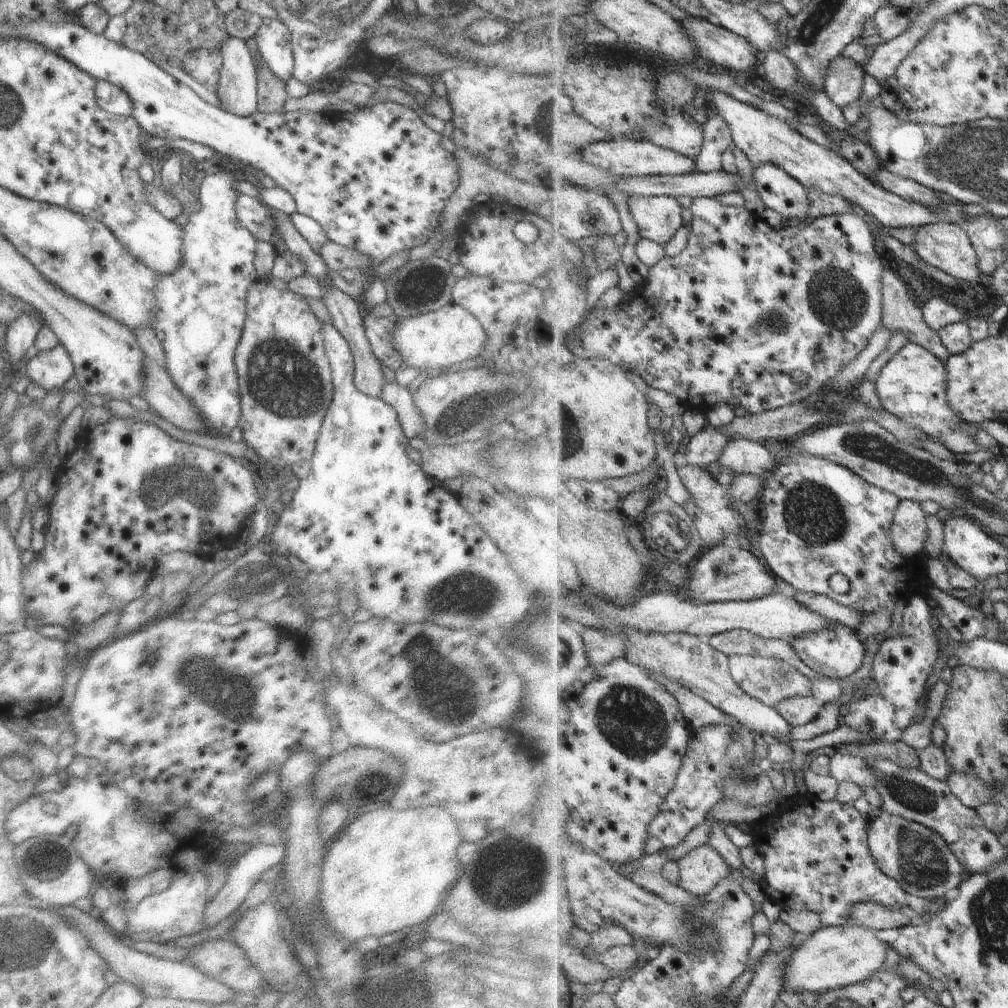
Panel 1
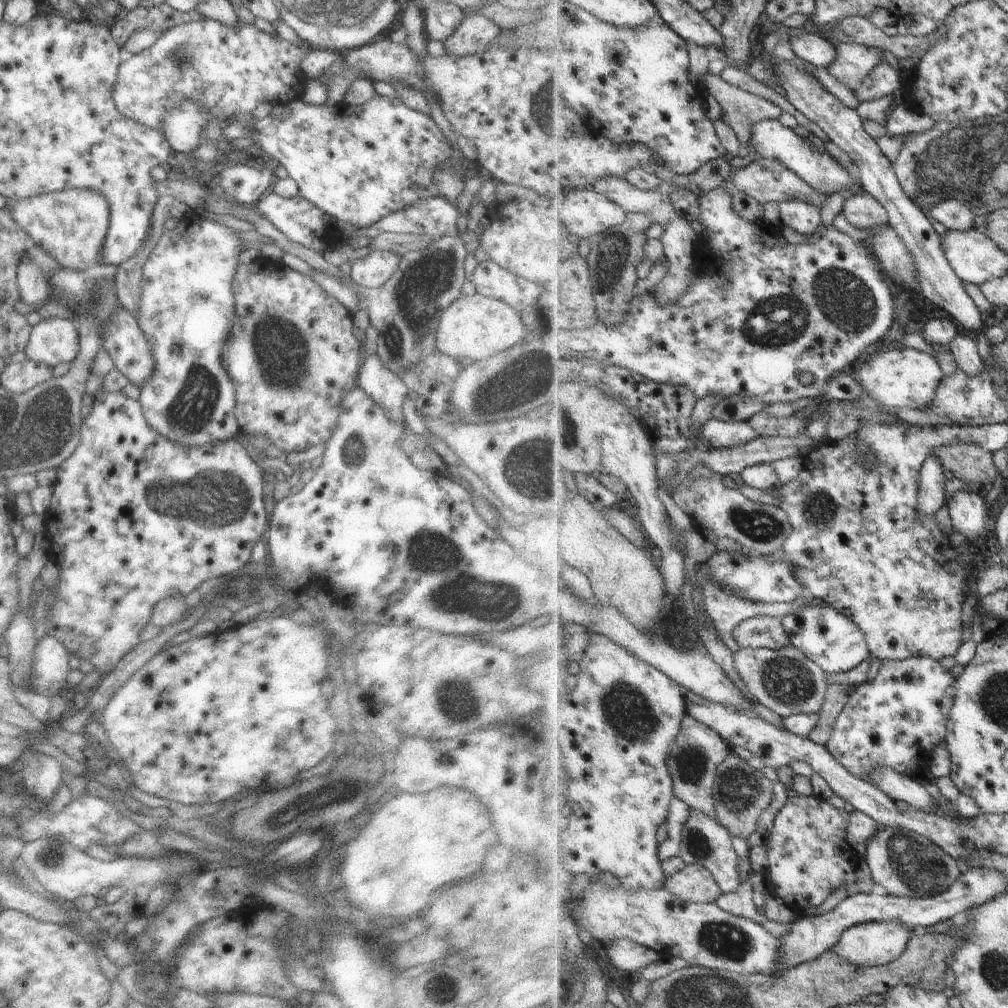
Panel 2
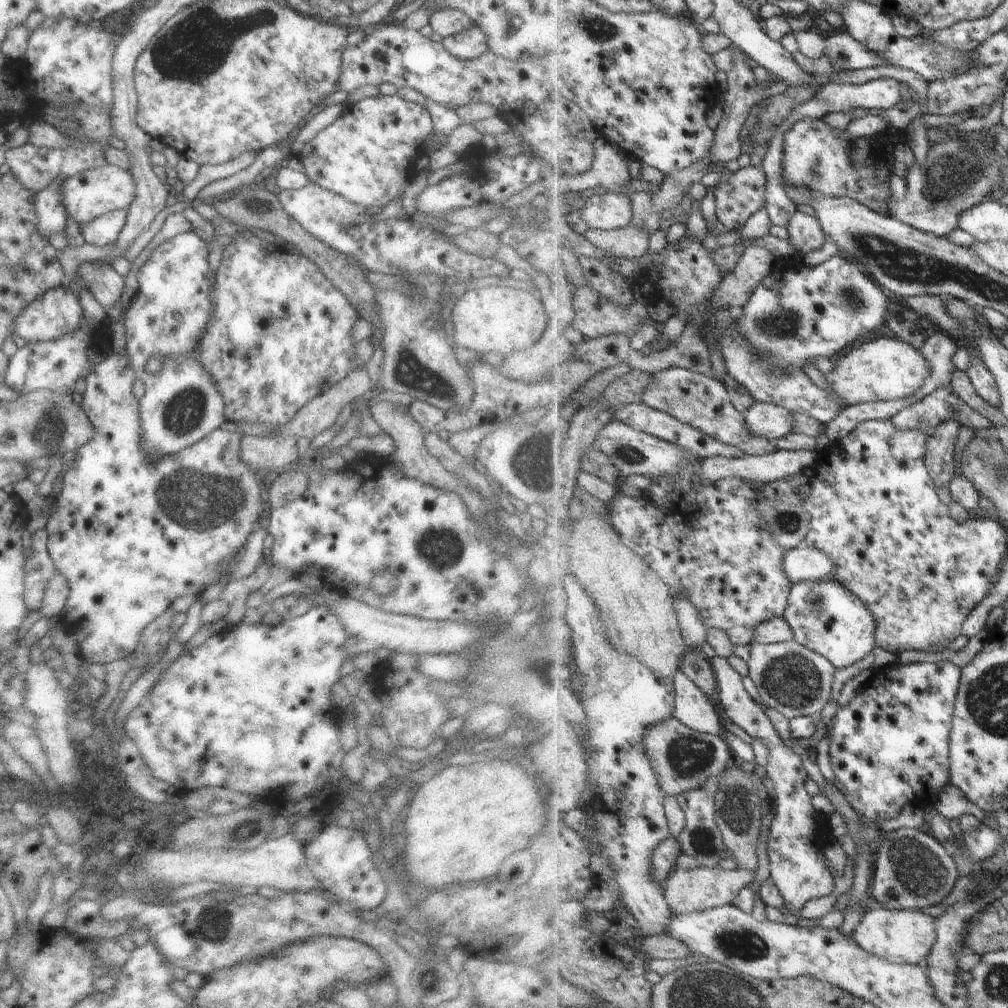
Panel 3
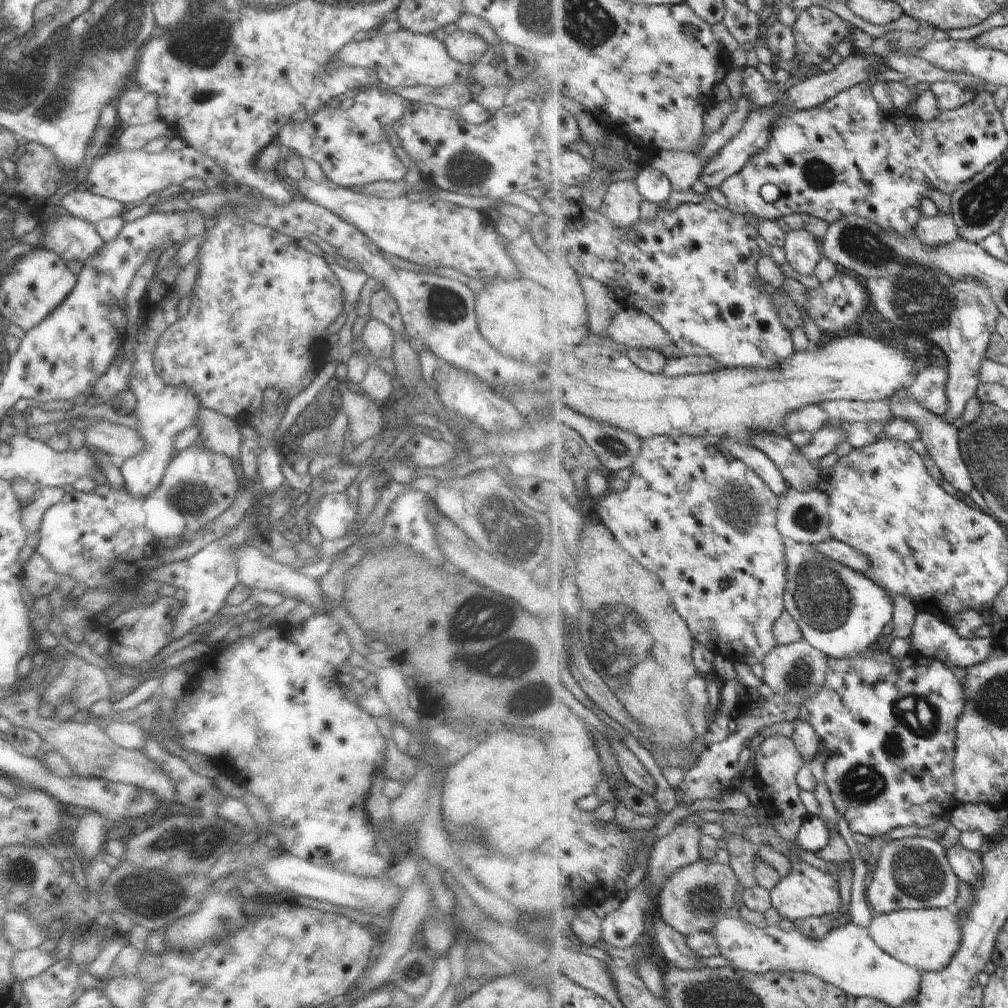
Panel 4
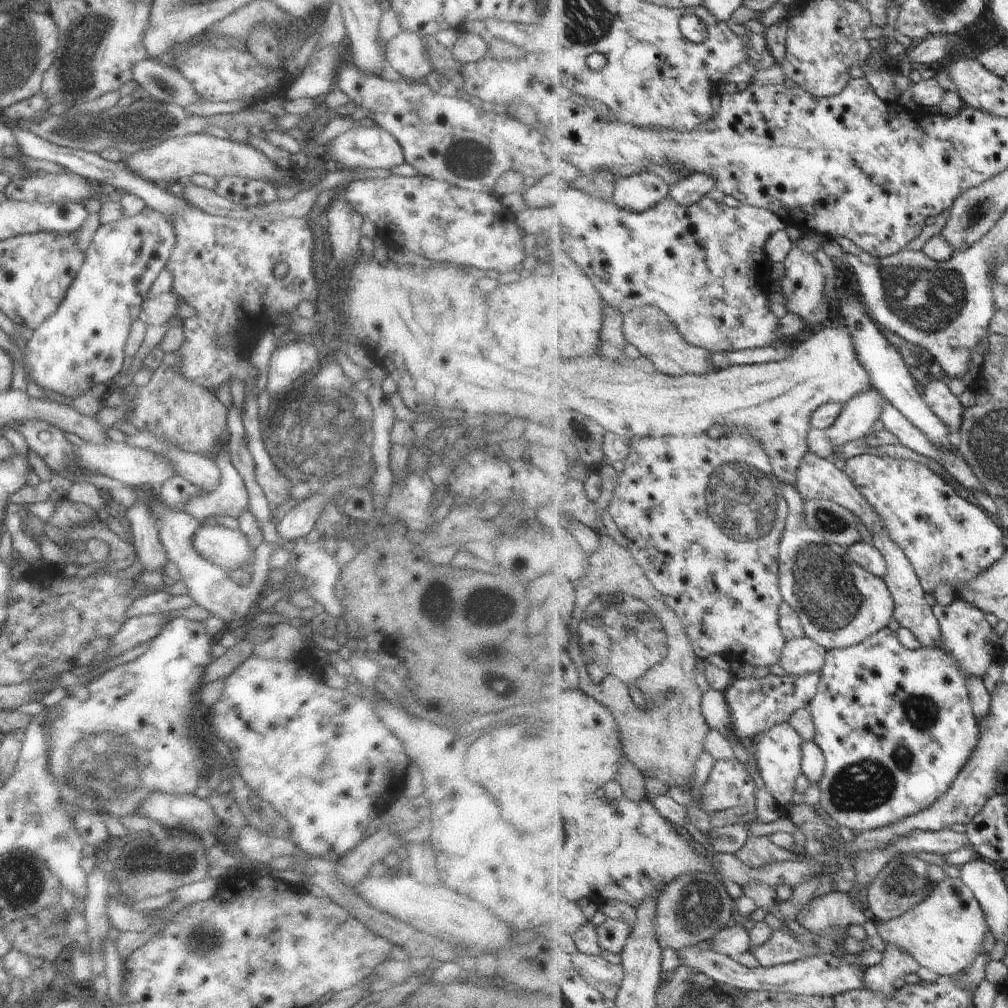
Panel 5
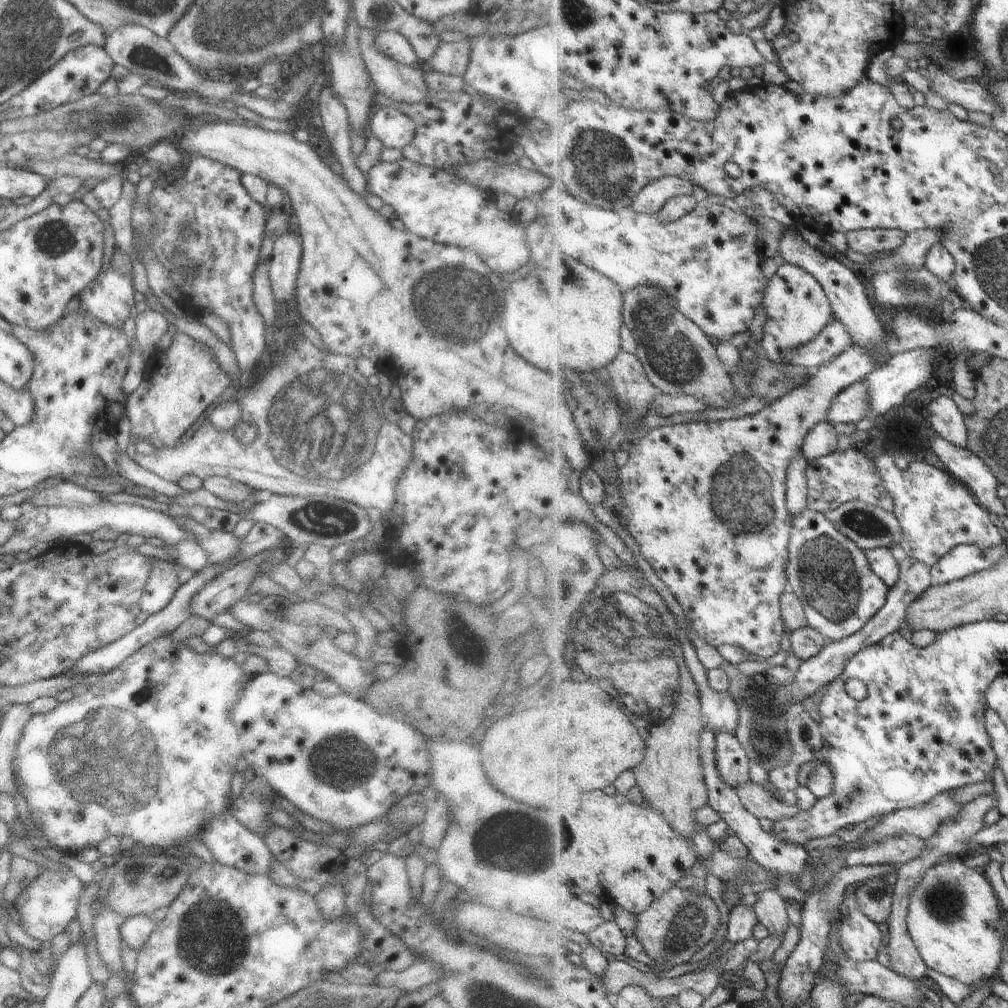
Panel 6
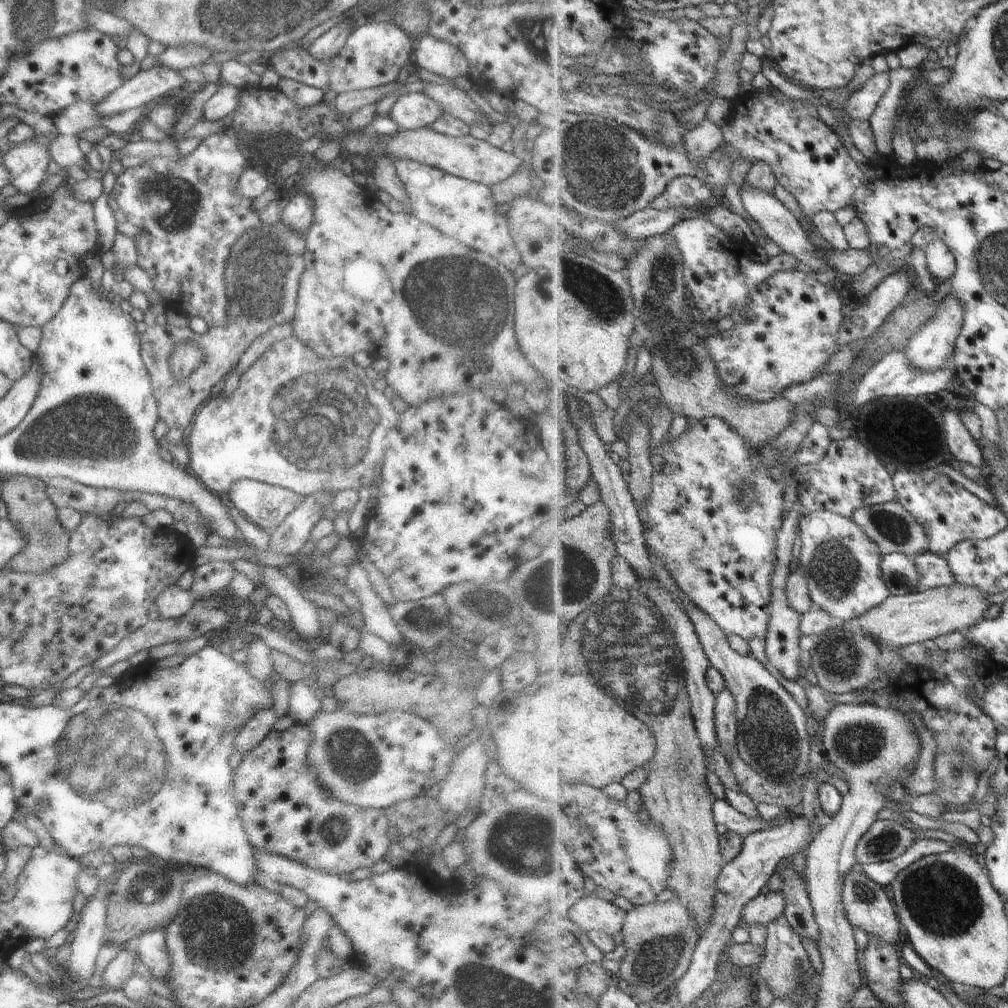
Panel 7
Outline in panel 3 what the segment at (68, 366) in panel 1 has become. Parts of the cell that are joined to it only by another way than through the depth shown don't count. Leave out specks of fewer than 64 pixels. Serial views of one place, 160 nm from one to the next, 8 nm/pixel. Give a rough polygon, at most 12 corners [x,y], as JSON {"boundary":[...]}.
{"boundary":[[49,288],[15,316],[25,342],[73,334],[81,322],[78,299]]}

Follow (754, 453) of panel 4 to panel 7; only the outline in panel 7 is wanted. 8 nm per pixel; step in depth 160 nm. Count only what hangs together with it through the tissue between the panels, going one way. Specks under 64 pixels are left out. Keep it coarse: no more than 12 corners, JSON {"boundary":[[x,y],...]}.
{"boundary":[[807,512],[800,566],[847,622],[891,595],[885,556],[852,518]]}

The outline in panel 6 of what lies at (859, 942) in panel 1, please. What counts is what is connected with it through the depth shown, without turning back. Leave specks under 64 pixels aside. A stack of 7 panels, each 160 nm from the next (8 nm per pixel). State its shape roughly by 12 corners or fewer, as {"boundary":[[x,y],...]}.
{"boundary":[[959,856],[926,870],[908,931],[929,969],[1000,979],[1000,901]]}

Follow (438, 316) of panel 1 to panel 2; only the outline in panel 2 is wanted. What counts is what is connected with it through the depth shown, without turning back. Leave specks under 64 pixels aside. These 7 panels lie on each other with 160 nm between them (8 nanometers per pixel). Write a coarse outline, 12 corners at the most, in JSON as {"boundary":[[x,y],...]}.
{"boundary":[[477,293],[444,308],[437,350],[465,363],[529,335],[515,310]]}

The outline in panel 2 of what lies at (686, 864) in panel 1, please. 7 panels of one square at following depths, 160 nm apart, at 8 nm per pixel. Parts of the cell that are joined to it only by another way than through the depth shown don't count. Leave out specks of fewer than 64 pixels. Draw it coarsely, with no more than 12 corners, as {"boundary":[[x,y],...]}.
{"boundary":[[696,860],[667,877],[666,889],[688,903],[712,903],[724,893]]}

